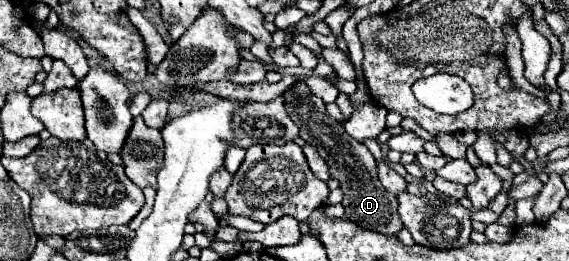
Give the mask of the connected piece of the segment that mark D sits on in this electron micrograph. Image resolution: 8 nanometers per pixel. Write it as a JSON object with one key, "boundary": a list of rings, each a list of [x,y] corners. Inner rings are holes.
{"boundary":[[[296,82],[290,88],[290,100],[286,100],[286,106],[288,106],[288,112],[292,114],[292,120],[300,126],[300,138],[304,138],[306,142],[314,142],[310,146],[314,146],[318,154],[326,160],[330,168],[330,176],[340,182],[340,190],[344,192],[342,204],[346,208],[344,218],[380,234],[396,234],[400,228],[404,228],[404,224],[400,222],[400,216],[396,214],[398,200],[394,194],[386,192],[382,182],[378,180],[376,160],[372,152],[364,144],[356,142],[344,130],[342,122],[336,122],[334,118],[328,116],[324,102],[318,96],[310,94],[306,84]]]}

